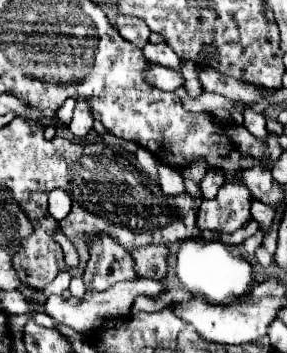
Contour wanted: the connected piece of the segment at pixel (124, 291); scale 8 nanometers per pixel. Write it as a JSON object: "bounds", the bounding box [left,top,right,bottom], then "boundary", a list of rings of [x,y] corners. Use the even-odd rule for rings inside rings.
{"bounds":[45,278,165,334],"boundary":[[[141,278],[141,280],[133,280],[133,282],[121,282],[121,284],[113,284],[111,288],[103,290],[103,292],[87,292],[81,300],[79,298],[69,298],[63,300],[61,296],[49,296],[49,300],[45,302],[45,312],[55,318],[59,324],[71,326],[73,330],[77,330],[79,334],[91,334],[95,332],[95,328],[99,330],[103,326],[105,320],[109,318],[121,318],[129,314],[129,308],[135,300],[135,296],[157,296],[159,292],[165,292],[165,288],[157,282],[157,280],[149,280],[149,278]]]}

